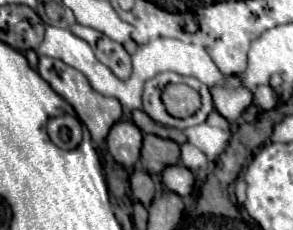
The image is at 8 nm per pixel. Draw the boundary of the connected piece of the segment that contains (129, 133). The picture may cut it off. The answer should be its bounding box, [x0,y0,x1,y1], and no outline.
[106,120,142,168]

